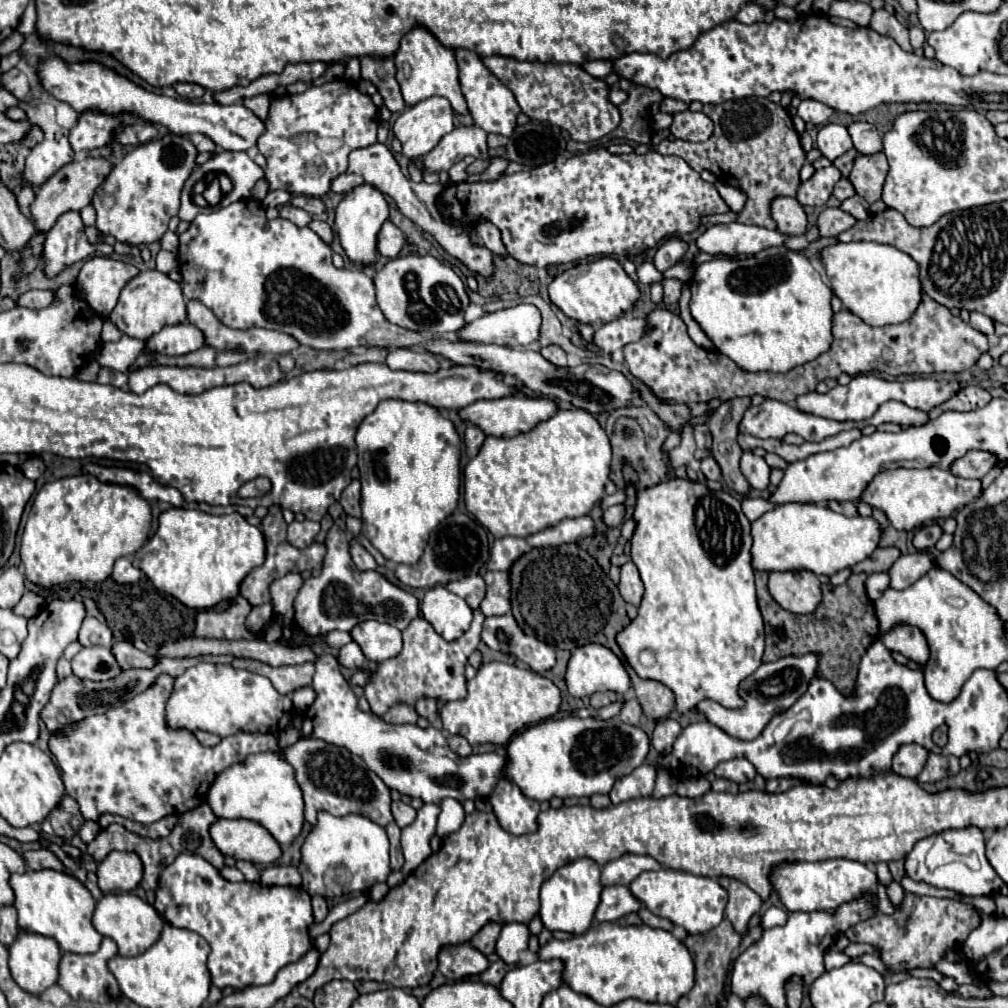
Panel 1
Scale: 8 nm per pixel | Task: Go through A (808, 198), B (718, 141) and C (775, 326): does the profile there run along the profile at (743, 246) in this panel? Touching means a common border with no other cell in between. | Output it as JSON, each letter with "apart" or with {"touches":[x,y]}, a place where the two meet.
{"A":"apart","B":{"touches":[756,225]},"C":{"touches":[759,251]}}

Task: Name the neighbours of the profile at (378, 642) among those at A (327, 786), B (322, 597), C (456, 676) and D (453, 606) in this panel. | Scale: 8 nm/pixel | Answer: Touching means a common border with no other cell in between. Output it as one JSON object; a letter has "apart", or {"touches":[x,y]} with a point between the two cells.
{"A":"apart","B":{"touches":[378,621]},"C":{"touches":[394,656]},"D":"apart"}

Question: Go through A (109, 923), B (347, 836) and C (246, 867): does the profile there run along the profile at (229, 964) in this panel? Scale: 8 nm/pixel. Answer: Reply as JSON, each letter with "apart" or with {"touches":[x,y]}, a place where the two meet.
{"A":{"touches":[158,913]},"B":{"touches":[306,890]},"C":{"touches":[251,881]}}

